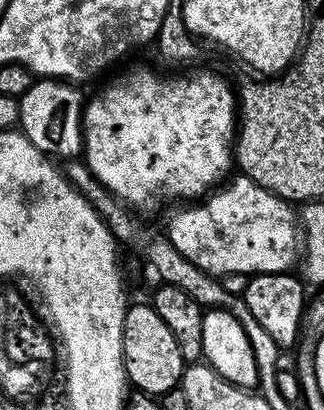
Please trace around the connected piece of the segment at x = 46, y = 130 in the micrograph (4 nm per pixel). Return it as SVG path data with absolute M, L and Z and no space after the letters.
M55 79L33 80L30 88L18 98L20 103L19 132L24 134L38 151L49 158L81 156L84 148L85 94L80 94L75 84Z

